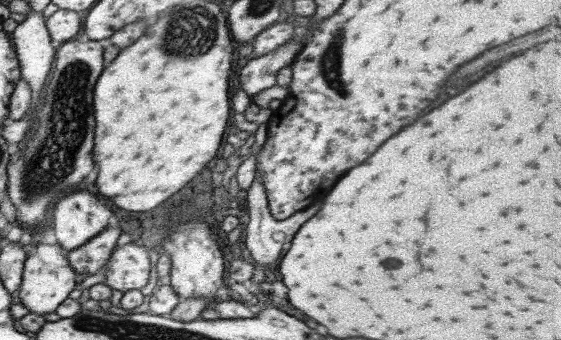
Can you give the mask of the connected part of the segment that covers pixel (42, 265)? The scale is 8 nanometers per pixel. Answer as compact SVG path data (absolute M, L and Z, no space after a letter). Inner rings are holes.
M35 243L36 252L27 256L24 262L24 270L22 274L22 283L19 289L19 298L21 304L25 308L29 308L29 312L45 316L45 314L53 314L57 310L57 306L69 298L69 294L75 290L76 272L75 268L71 268L69 258L63 254L61 244L53 245Z

